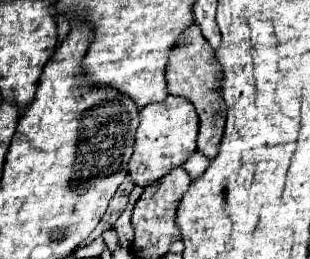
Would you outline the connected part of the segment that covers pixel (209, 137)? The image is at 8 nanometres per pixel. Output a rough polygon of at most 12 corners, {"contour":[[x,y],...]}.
{"contour":[[199,24],[183,30],[167,62],[169,94],[199,114],[197,146],[217,154],[225,102],[215,50]]}

